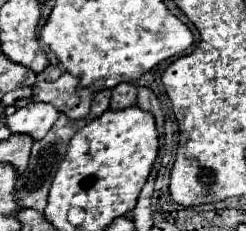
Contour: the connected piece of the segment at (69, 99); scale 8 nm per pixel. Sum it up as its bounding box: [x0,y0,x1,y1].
[33,74,93,120]

